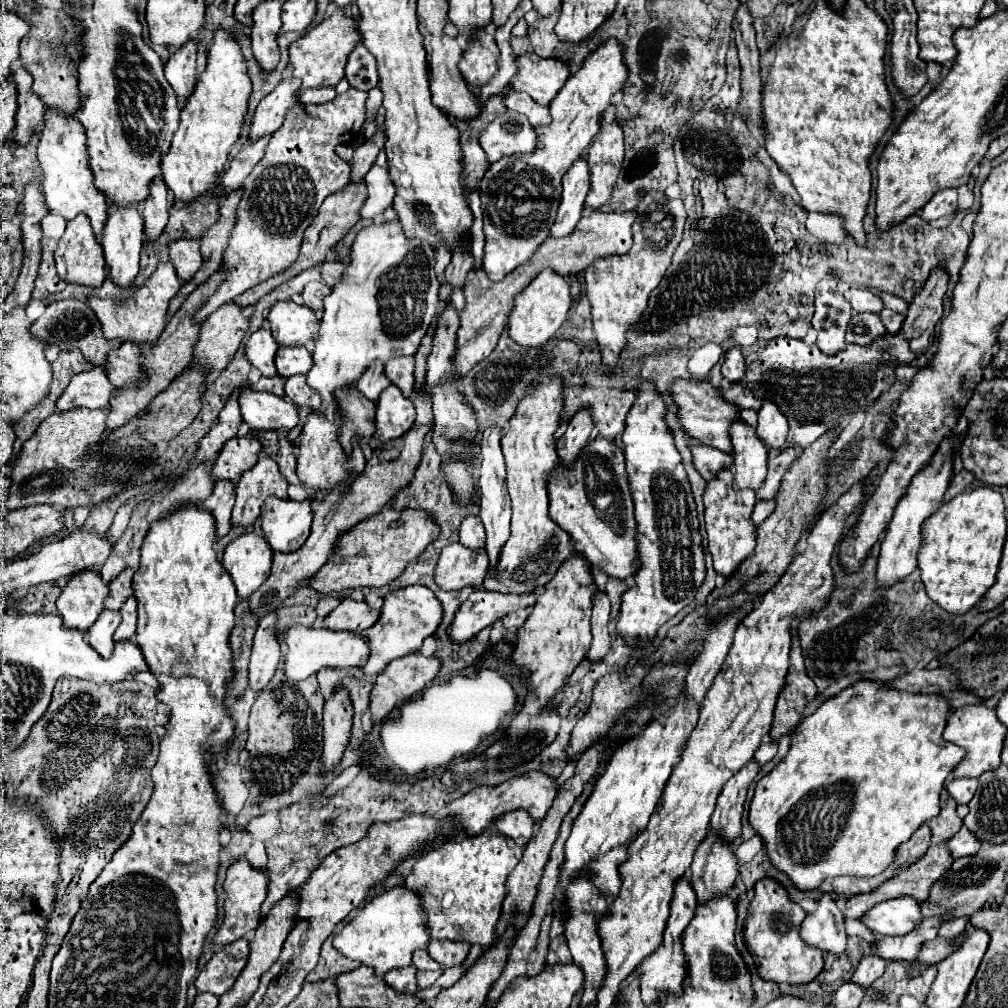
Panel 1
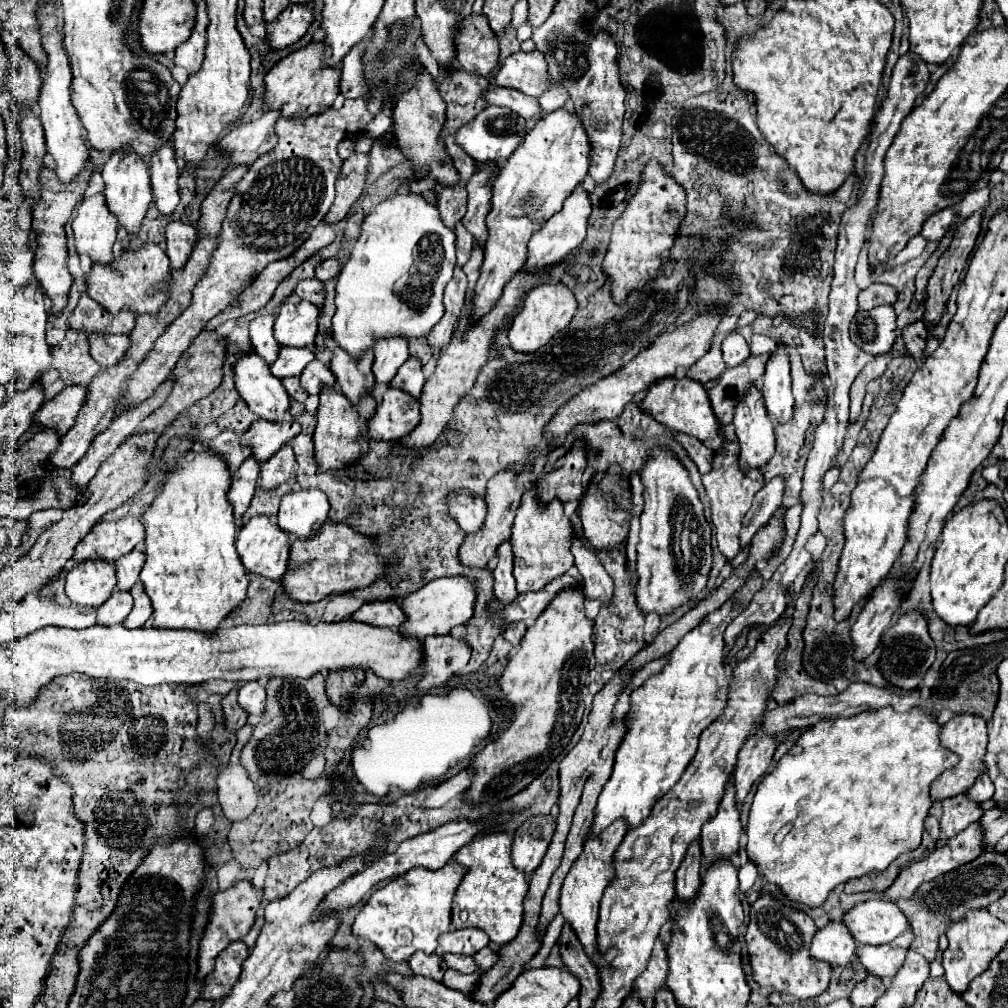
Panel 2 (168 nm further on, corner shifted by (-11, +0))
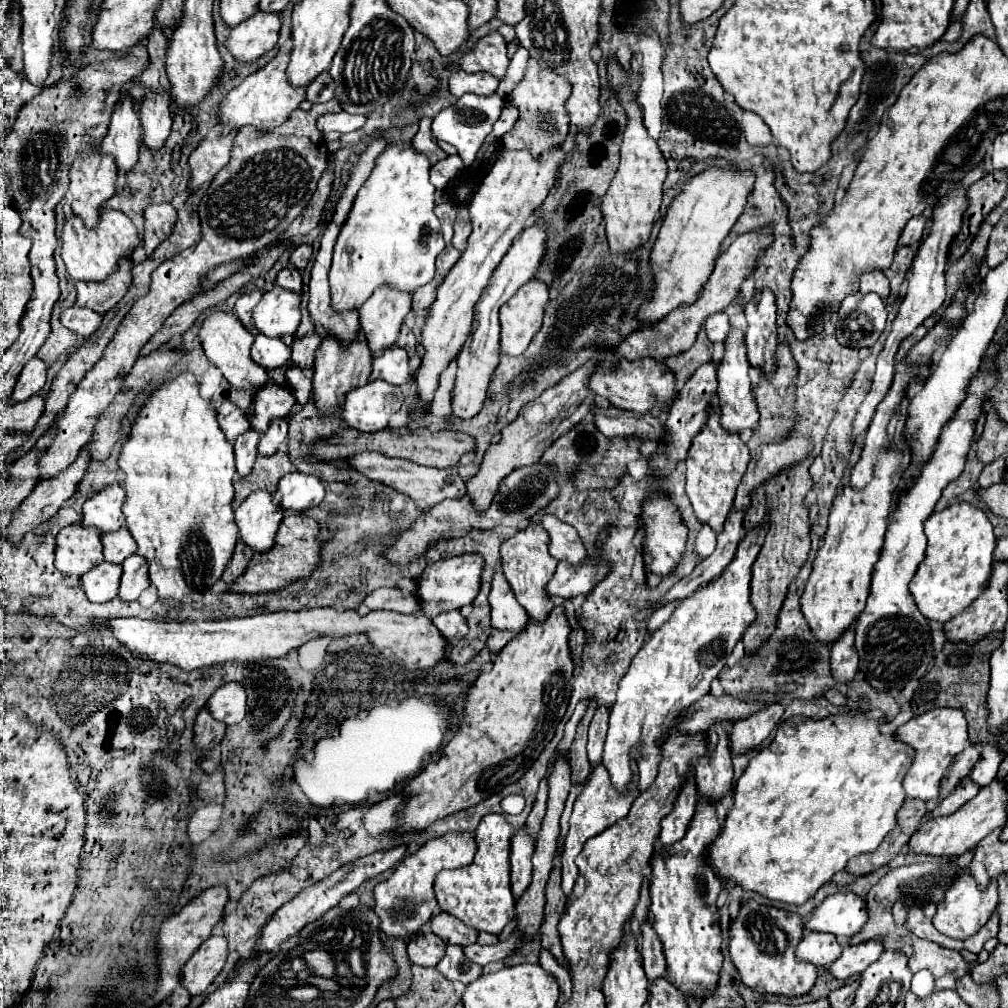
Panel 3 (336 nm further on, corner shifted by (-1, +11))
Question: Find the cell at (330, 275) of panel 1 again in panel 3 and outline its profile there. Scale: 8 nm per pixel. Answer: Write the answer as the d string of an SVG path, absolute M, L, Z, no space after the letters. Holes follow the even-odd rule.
M298 245L296 249L294 249L294 253L292 253L292 257L290 257L290 261L294 263L294 267L296 269L306 269L306 265L308 265L308 261L310 261L310 257L312 257L312 247L310 245Z

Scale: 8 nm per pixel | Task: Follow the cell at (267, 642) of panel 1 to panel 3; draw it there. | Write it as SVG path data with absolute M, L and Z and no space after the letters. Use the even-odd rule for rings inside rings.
M226 683L222 685L208 701L212 715L226 725L240 723L246 715L248 705L248 689L242 683Z

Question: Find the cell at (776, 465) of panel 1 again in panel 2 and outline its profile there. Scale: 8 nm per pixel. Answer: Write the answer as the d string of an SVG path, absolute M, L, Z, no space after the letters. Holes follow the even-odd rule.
M770 480L754 496L750 510L742 518L742 530L740 530L740 548L742 550L750 544L752 536L770 522L772 514L778 510L778 506L782 502L782 494L784 494L782 488L784 488L784 480Z

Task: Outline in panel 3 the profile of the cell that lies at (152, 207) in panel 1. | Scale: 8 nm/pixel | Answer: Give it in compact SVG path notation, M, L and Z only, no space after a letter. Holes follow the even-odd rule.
M150 91L140 109L140 123L144 131L144 145L150 151L162 149L164 141L170 135L172 127L172 115L170 115L170 95L162 95L156 91Z

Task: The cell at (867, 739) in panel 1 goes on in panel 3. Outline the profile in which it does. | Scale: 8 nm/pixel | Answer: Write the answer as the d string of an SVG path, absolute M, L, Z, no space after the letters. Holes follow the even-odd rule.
M852 711L836 713L836 715L830 715L830 717L824 717L824 719L810 719L810 717L784 719L778 725L778 731L776 731L776 737L772 739L772 743L768 747L764 747L762 751L758 751L750 759L750 765L746 767L746 771L738 779L736 791L734 791L734 807L726 817L726 827L718 835L718 841L714 841L710 845L708 861L714 867L714 871L718 873L718 877L722 877L724 881L734 879L742 889L756 891L762 897L768 897L768 899L774 899L774 901L782 901L782 903L790 903L790 905L802 905L822 885L830 883L834 873L842 871L852 857L858 857L858 855L864 855L864 853L872 853L882 843L882 839L892 829L896 829L896 825L898 825L898 809L906 801L906 791L902 789L902 779L906 777L906 773L908 773L908 769L910 769L910 765L914 761L914 751L910 749L910 745L898 741L896 733L882 733L880 731L882 723L886 723L886 721L888 721L886 717L872 719L872 717L866 717L864 713L856 713L854 715Z

